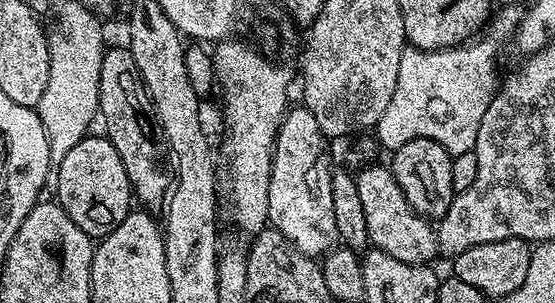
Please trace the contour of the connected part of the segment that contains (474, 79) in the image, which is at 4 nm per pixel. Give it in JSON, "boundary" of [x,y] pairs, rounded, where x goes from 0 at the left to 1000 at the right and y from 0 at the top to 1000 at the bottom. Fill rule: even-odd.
{"boundary":[[[895,56],[883,59],[872,99],[843,142],[829,155],[802,155],[796,168],[732,152],[719,201],[712,310],[683,409],[683,436],[701,492],[733,479],[737,459],[780,459],[805,485],[814,515],[852,495],[870,373],[877,373],[877,347],[885,347],[888,307],[899,284],[895,221],[888,208],[876,215],[874,178],[883,168],[883,145],[901,89]]]}

